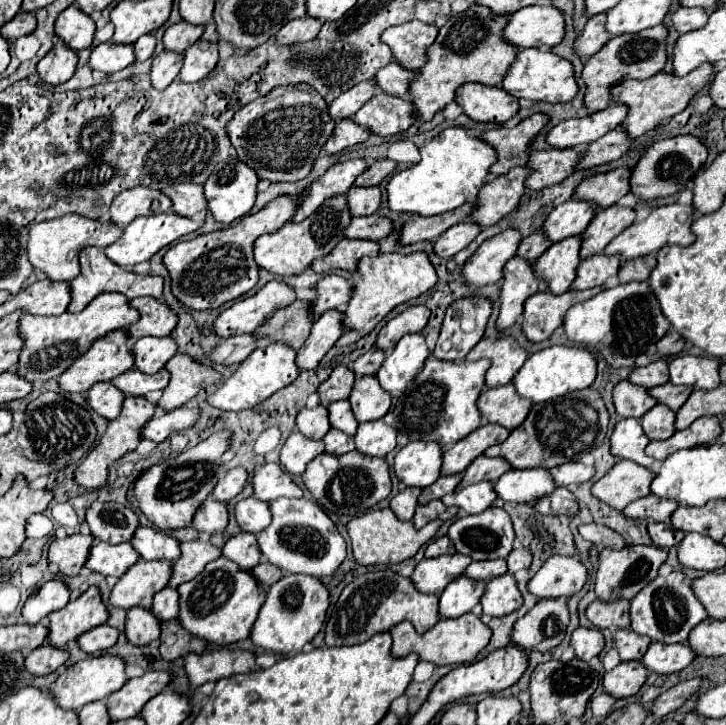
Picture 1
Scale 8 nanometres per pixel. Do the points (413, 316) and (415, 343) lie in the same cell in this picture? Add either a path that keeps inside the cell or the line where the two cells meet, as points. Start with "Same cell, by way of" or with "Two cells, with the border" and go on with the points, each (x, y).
Two cells, with the border (387, 354), (396, 347), (398, 341), (404, 335), (422, 332)

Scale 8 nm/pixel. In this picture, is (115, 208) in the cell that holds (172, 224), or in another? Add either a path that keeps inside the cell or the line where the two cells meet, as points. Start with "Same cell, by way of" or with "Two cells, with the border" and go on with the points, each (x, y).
Two cells, with the border (122, 228), (124, 228), (128, 223), (131, 223), (134, 219), (137, 219), (138, 217), (158, 214), (159, 212), (168, 212), (172, 210)

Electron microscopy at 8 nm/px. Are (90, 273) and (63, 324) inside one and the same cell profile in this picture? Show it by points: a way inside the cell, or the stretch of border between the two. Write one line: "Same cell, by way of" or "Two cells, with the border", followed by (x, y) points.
Two cells, with the border (67, 312), (79, 313), (83, 311), (84, 307), (87, 307), (88, 303), (92, 302), (92, 299), (105, 292), (121, 293), (129, 300)

